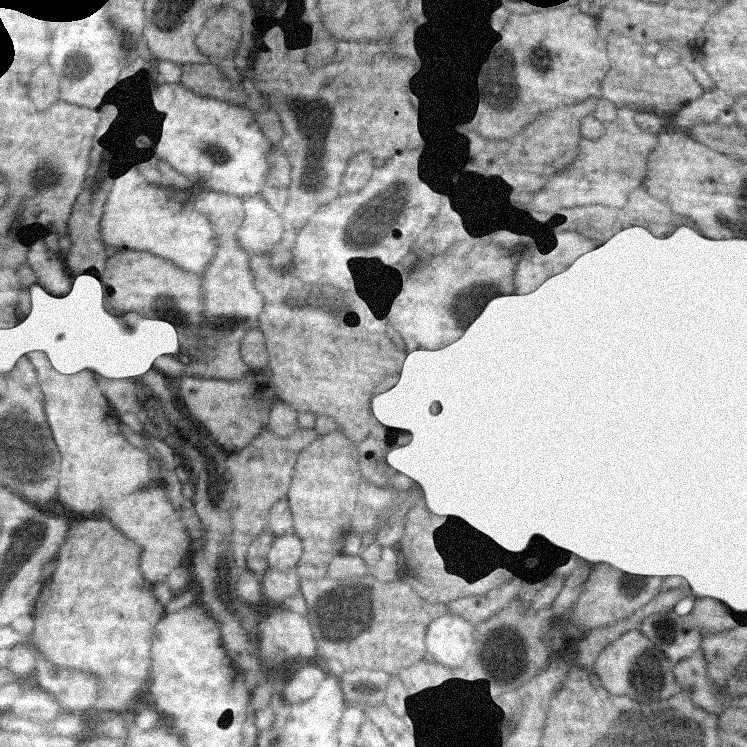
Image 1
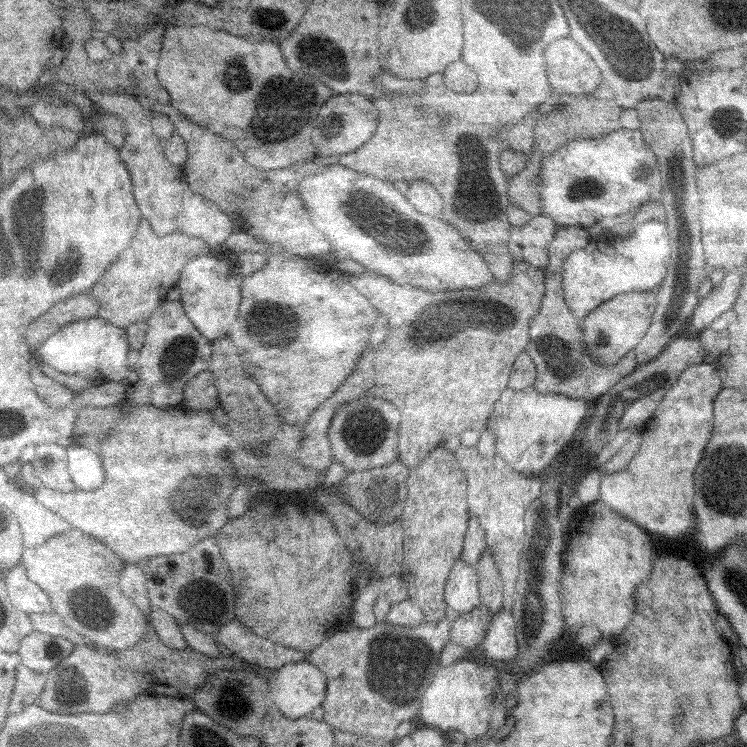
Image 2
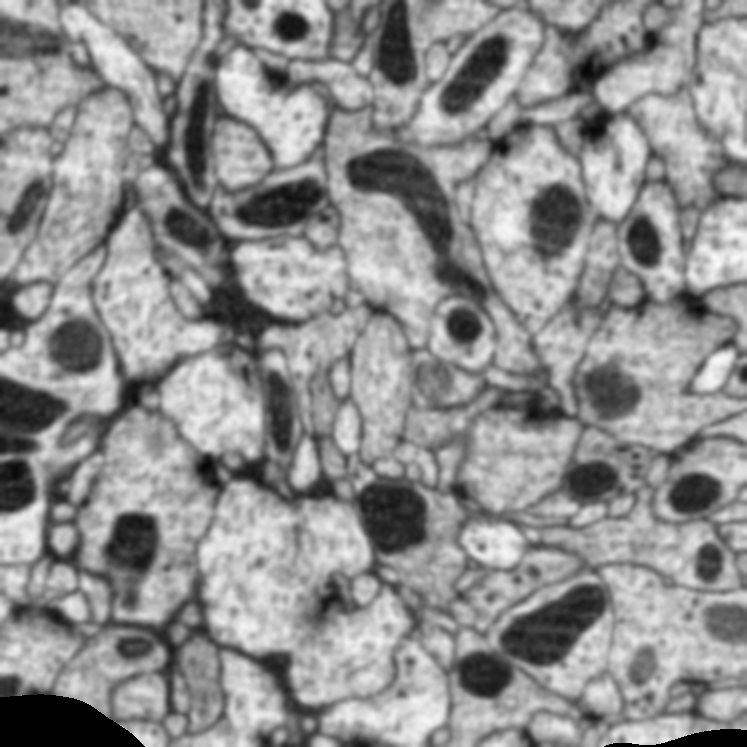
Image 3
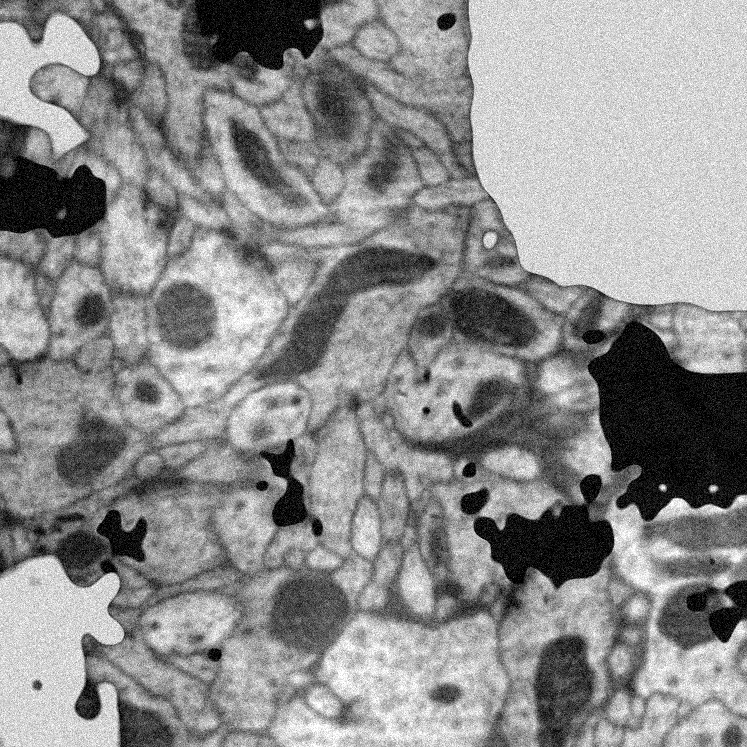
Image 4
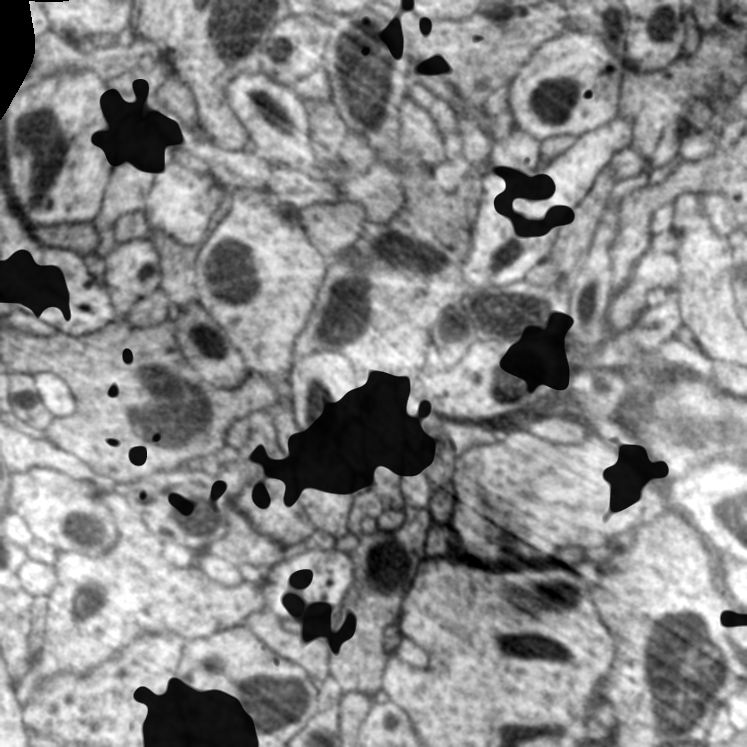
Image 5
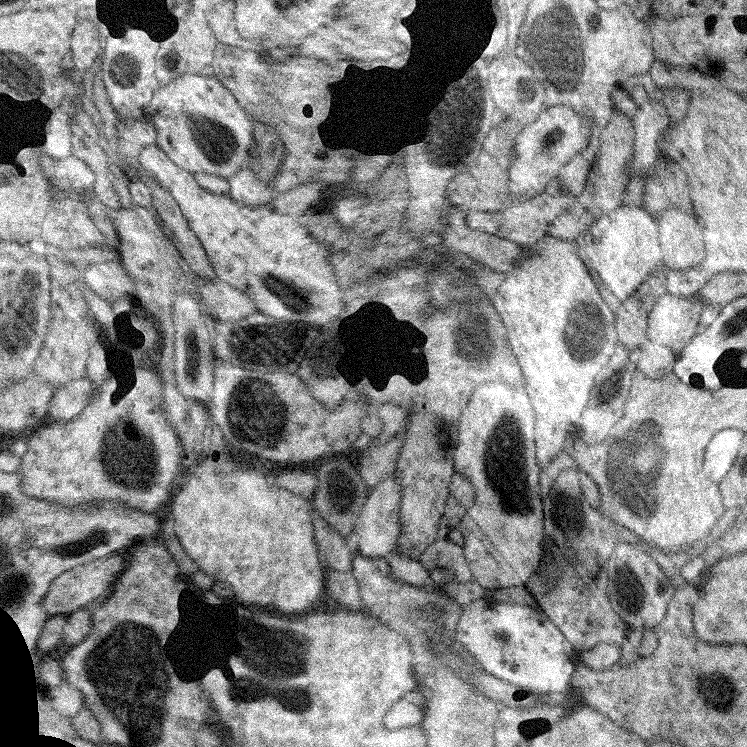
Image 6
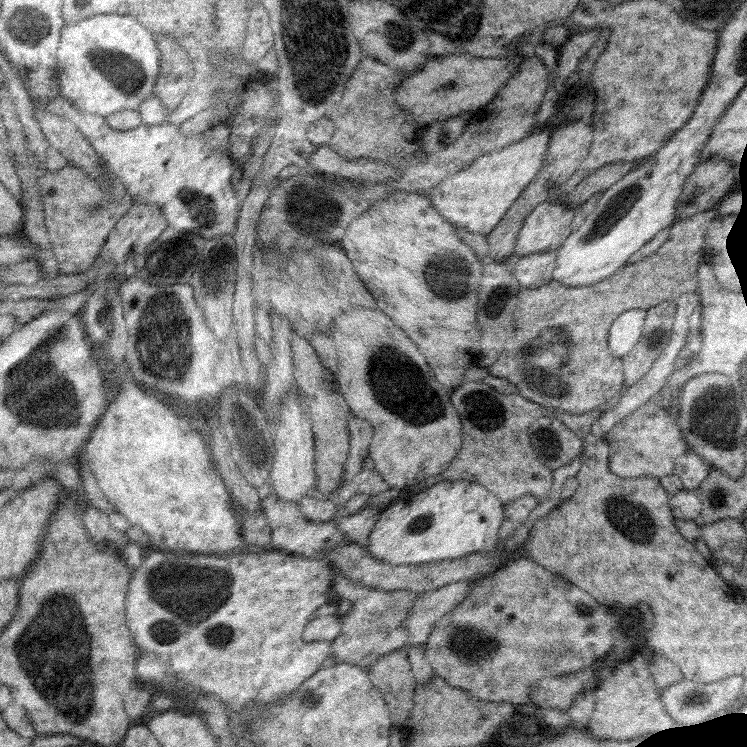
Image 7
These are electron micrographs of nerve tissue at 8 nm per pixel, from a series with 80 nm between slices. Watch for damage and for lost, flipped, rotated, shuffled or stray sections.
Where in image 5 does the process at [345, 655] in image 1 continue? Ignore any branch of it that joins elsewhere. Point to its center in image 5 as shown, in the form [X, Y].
[383, 568]

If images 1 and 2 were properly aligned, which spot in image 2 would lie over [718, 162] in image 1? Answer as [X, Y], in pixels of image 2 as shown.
[60, 182]

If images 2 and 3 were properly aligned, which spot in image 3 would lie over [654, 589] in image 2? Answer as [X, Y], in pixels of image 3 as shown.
[162, 427]

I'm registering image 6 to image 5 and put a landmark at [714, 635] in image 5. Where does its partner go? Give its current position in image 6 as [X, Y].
[101, 636]

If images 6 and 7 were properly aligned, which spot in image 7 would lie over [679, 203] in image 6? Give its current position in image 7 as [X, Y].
[578, 119]

